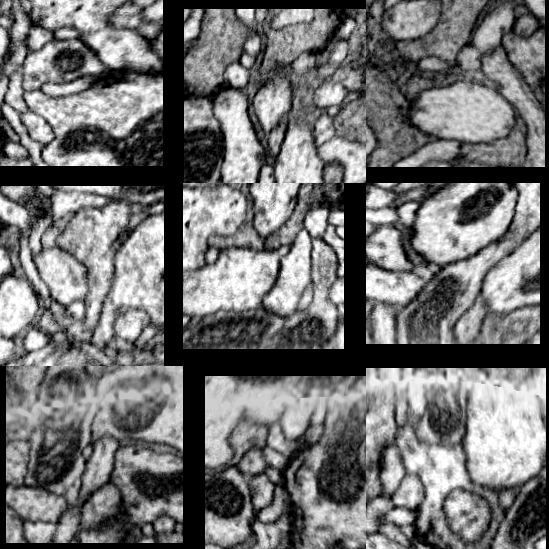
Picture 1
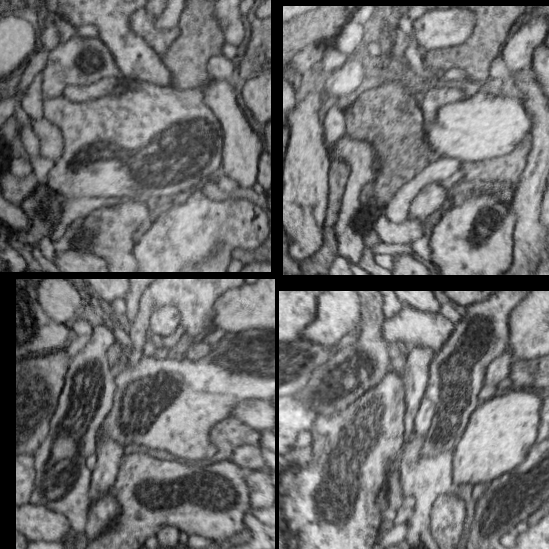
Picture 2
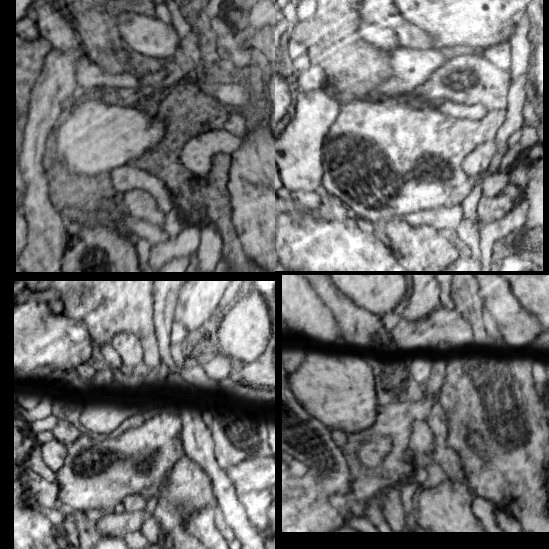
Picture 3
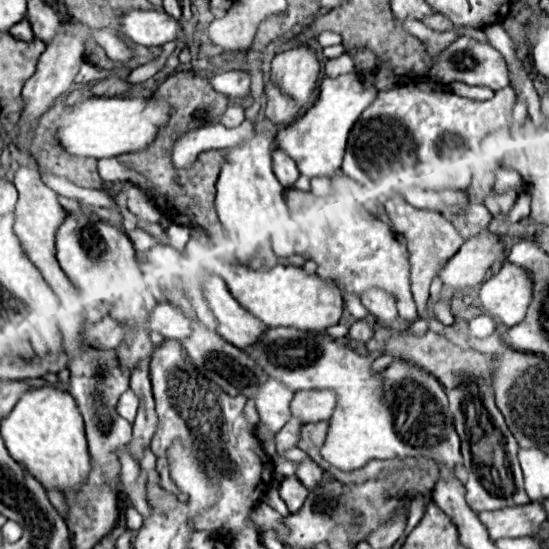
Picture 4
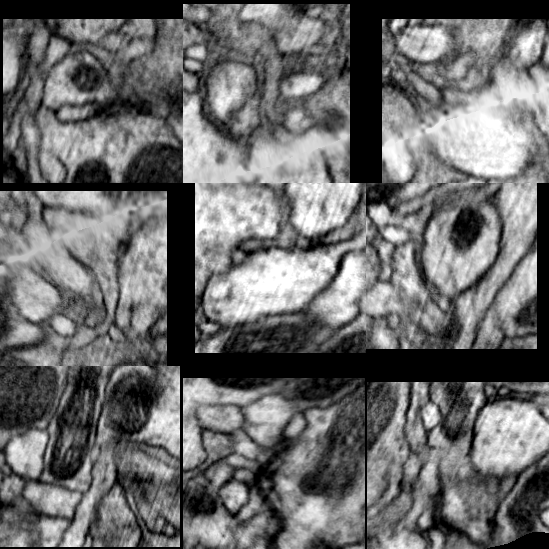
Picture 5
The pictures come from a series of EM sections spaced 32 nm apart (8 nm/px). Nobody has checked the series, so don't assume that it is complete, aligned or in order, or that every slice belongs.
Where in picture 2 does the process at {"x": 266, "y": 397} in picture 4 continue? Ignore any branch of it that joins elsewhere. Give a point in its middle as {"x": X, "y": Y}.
{"x": 285, "y": 416}

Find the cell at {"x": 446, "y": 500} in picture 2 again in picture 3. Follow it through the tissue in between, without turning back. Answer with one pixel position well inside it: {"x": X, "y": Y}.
{"x": 369, "y": 453}

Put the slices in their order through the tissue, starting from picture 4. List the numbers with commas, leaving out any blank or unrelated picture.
4, 5, 3, 1, 2

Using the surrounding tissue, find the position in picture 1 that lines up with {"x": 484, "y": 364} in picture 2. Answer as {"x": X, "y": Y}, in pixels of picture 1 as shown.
{"x": 450, "y": 321}

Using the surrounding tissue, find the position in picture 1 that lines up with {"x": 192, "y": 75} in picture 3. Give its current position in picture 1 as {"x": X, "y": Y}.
{"x": 366, "y": 53}

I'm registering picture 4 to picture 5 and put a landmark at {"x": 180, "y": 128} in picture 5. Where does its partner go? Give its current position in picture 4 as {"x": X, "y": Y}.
{"x": 360, "y": 99}

